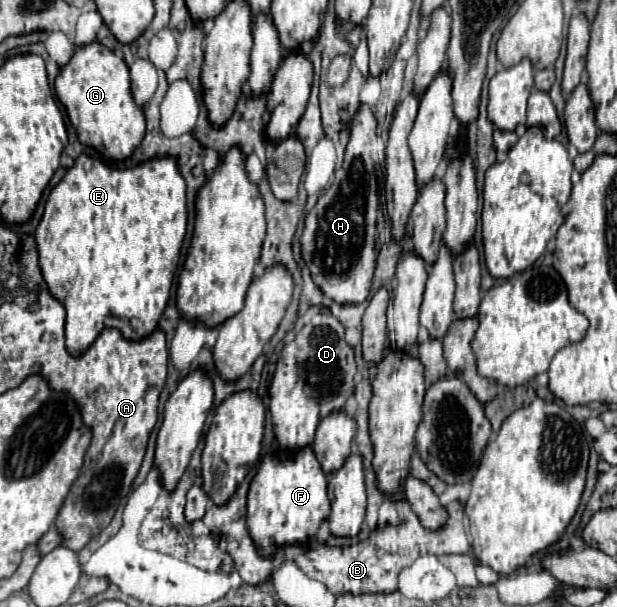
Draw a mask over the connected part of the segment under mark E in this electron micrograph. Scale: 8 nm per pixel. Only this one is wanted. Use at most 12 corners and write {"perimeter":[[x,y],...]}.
{"perimeter":[[80,155],[34,233],[66,349],[158,327],[186,235],[174,157]]}

